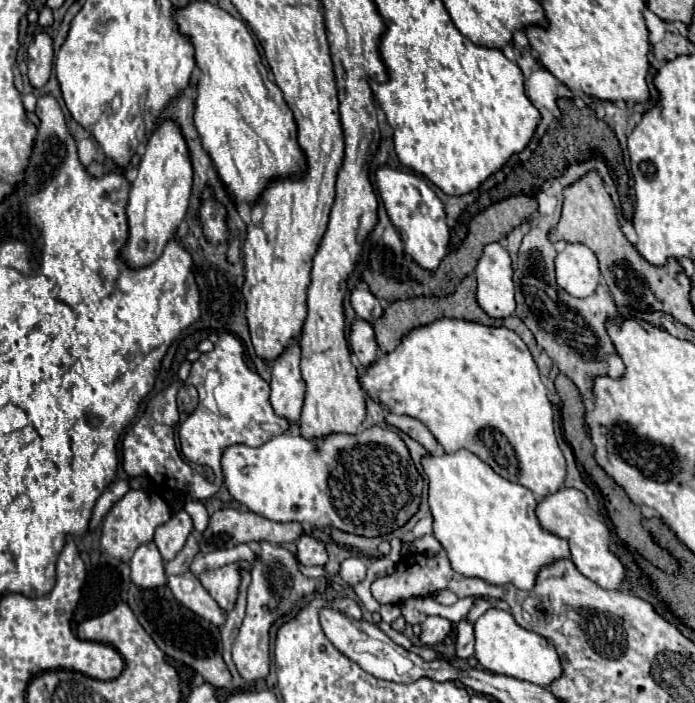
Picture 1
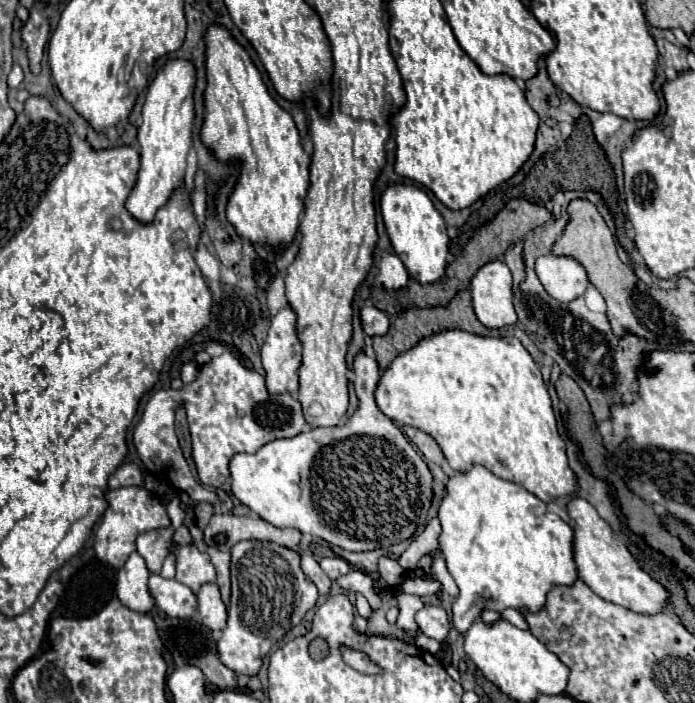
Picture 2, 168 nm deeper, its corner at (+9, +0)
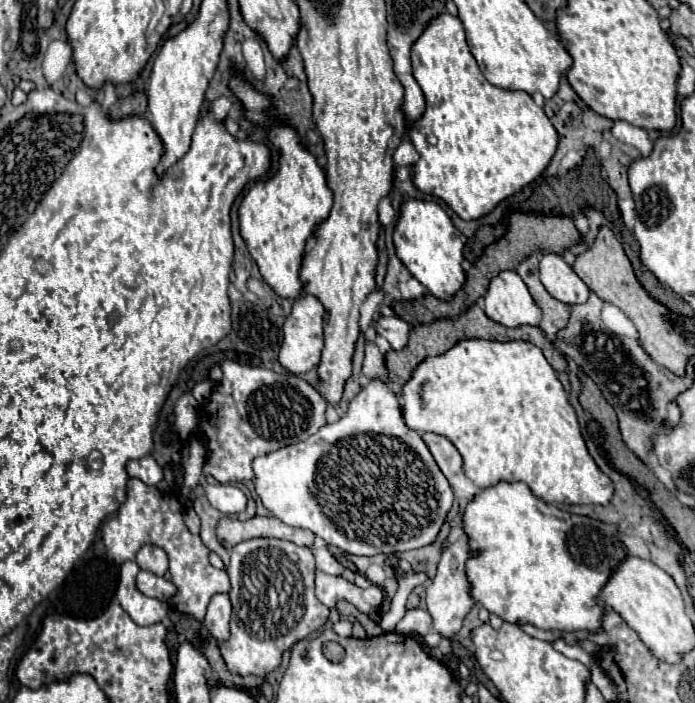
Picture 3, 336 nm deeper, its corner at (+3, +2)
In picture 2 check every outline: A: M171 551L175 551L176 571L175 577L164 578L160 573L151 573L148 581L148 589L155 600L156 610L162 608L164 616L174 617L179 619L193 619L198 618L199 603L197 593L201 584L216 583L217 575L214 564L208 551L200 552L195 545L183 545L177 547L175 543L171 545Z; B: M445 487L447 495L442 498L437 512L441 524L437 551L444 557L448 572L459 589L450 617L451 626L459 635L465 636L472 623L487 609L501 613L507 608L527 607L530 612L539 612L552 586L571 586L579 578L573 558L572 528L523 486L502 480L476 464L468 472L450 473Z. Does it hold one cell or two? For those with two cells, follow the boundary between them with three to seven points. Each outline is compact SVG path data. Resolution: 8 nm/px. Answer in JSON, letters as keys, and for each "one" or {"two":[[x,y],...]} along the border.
{"A":{"two":[[174,579],[185,583],[196,593]]},"B":"one"}

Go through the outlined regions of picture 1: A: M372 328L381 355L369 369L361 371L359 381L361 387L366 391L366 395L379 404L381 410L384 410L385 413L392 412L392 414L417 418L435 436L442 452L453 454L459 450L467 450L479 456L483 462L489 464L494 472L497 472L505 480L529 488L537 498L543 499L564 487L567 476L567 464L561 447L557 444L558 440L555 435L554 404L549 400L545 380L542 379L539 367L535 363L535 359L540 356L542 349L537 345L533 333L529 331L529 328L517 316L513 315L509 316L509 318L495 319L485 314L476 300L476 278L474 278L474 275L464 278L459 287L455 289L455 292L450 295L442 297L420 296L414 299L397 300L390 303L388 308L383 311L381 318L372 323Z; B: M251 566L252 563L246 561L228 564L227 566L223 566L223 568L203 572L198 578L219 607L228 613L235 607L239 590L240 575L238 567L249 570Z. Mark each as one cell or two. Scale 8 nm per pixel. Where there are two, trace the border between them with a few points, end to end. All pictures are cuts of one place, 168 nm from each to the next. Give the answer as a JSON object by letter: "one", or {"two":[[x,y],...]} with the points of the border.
{"A":{"two":[[381,354],[391,351],[414,327],[441,317],[457,317],[512,329],[534,359]]},"B":"one"}

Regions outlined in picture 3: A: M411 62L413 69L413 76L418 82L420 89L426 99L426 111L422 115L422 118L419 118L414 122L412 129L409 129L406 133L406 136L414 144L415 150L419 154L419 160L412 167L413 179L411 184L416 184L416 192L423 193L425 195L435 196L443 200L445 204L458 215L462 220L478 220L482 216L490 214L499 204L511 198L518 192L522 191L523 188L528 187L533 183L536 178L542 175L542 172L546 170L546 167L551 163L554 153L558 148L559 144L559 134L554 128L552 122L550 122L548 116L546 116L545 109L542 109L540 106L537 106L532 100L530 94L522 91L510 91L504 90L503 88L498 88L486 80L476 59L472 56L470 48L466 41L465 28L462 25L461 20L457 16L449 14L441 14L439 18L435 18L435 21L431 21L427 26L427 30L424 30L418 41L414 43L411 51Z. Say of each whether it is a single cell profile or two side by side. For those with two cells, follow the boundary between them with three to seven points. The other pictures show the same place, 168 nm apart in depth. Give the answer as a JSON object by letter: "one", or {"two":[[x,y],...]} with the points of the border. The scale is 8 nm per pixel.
{"A":"one"}

